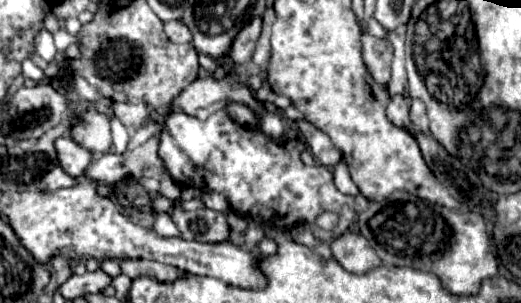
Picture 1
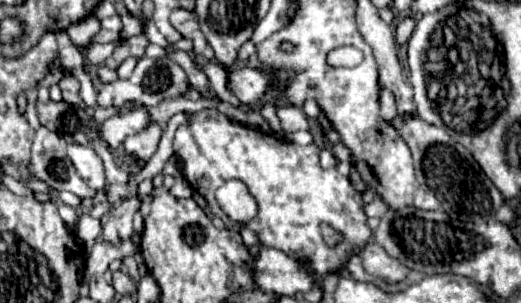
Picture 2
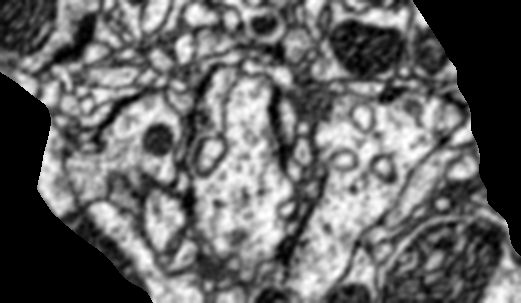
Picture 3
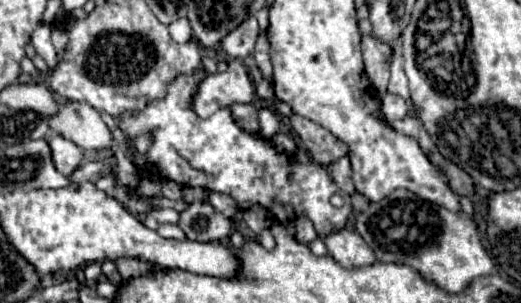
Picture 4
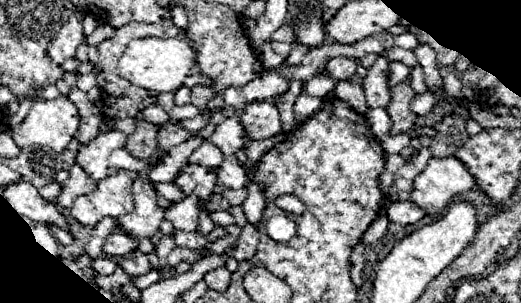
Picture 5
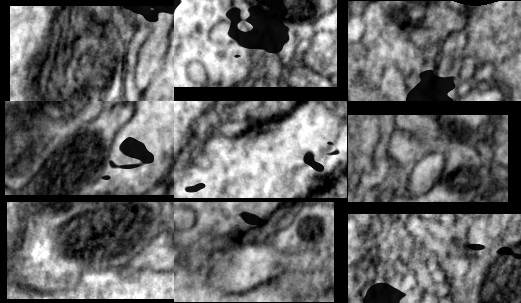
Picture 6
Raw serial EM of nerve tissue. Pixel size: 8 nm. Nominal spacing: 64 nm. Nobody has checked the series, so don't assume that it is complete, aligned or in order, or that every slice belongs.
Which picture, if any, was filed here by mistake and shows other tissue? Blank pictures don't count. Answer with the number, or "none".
5

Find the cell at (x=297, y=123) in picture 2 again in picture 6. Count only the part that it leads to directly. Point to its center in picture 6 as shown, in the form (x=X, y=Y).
(x=247, y=108)

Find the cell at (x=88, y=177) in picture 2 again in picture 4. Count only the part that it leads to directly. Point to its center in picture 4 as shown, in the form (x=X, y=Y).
(x=67, y=156)

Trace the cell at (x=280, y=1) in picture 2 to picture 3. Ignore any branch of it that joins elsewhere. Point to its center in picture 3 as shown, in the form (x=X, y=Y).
(x=373, y=90)

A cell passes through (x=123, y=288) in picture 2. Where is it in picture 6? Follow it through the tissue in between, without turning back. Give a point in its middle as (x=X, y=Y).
(x=411, y=299)

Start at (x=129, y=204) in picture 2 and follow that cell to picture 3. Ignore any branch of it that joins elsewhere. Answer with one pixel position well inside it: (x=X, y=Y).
(x=117, y=77)

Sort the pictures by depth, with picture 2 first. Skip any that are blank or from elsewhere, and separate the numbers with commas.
2, 3, 6, 1, 4

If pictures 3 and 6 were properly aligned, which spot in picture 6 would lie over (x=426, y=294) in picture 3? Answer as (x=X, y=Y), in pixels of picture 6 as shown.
(x=59, y=96)

